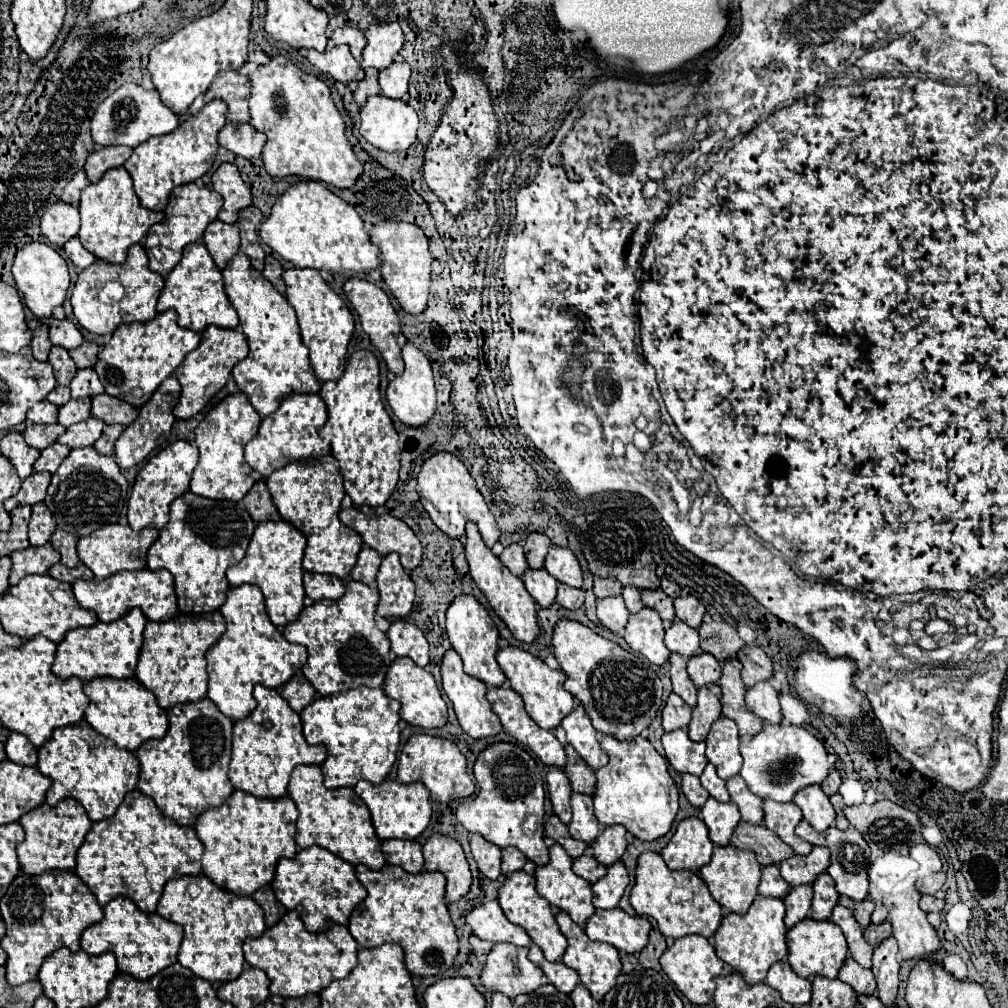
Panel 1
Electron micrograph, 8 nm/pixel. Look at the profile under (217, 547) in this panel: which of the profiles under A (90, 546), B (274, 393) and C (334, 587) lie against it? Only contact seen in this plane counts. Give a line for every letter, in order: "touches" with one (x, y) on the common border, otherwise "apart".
A: touches (146, 557)
B: apart
C: apart

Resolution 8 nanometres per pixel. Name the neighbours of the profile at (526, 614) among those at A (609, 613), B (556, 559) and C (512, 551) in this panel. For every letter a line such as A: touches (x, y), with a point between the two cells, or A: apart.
A: apart
B: apart
C: touches (507, 567)

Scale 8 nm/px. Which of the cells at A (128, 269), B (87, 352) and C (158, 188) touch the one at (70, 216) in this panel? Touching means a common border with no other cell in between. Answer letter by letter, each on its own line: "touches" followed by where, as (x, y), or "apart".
A: apart
B: apart
C: apart

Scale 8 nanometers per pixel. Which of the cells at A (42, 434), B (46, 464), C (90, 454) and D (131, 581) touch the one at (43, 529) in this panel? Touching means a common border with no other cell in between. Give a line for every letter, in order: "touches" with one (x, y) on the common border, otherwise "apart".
A: apart
B: apart
C: touches (51, 513)
D: apart

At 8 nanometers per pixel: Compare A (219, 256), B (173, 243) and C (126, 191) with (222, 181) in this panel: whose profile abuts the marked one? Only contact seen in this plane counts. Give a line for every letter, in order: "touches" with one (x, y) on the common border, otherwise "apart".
A: touches (225, 221)
B: touches (219, 195)
C: apart

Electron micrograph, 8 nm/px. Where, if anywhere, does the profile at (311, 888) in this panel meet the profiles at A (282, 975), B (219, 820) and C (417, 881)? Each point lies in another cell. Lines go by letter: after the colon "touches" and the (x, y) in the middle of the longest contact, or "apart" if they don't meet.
A: touches (315, 930)
B: touches (279, 860)
C: touches (364, 895)

